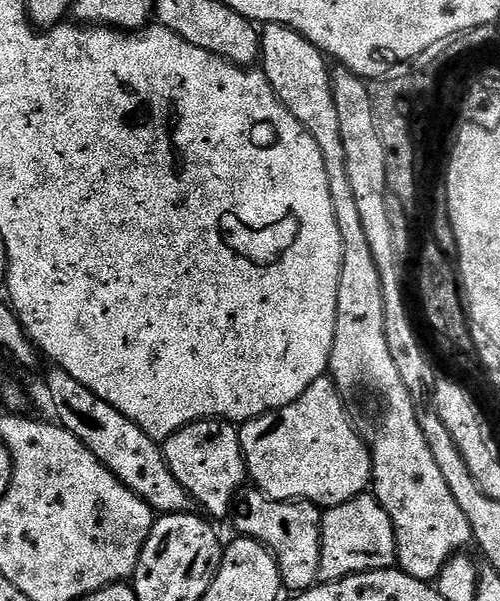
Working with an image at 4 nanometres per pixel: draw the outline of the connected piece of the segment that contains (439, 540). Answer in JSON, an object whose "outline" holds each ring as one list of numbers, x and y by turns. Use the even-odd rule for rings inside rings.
{"outline":[[280,24,266,25,261,32,259,50,261,53,261,71,267,76,269,86,273,86,276,98,287,107,289,114,293,114,293,118,297,118,297,122,301,122,301,126,305,126,305,130,309,130,309,134,313,134,313,139,317,141,317,146,321,146,321,158,325,158,325,170,329,178,329,194,333,194,333,210,337,214,337,226,341,230,343,261,341,262,339,289,337,290,337,322,335,323,335,337,333,338,329,375,331,381,335,383,335,389,341,394,343,405,347,407,347,414,351,417,351,423,354,424,355,429,359,432,359,437,364,440,367,448,371,451,373,495,385,510,385,514,389,514,389,518,395,527,395,559,398,567,413,578,431,582,438,577,439,571,450,562,452,556,460,555,466,549,463,547,466,544,470,545,472,543,471,527,469,526,469,518,465,518,465,513,461,511,461,506,457,506,457,498,453,498,453,493,449,491,449,485,446,484,445,477,441,474,441,469,437,466,436,460,433,459,429,445,425,442,425,435,422,434,421,426,418,425,417,414,414,413,413,399,411,399,409,392,405,388,405,383,401,378,400,371,397,370,396,363,393,362,392,355,389,354,389,347,385,338,385,310,383,309,381,294,381,274,377,270,376,256,369,251,369,242,365,238,365,229,361,227,361,217,357,215,357,202,353,199,353,190,349,186,349,170,345,170,345,146,341,142,341,125,337,122,337,106,333,106,333,90,331,89,332,69,330,67,327,68,329,60,328,57,323,55,323,51,317,46,313,46,313,42,309,42,301,33,289,26,281,26]]}

